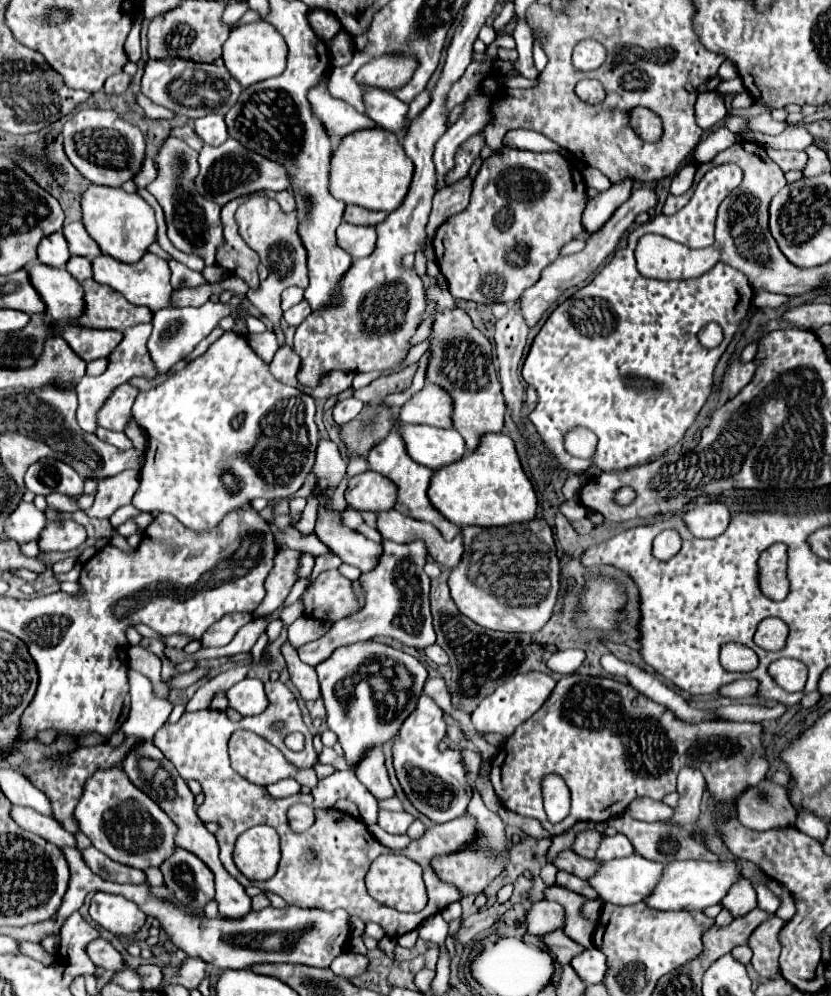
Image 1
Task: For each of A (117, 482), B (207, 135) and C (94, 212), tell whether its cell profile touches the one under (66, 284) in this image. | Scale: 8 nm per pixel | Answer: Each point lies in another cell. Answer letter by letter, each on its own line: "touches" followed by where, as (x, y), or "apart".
A: apart
B: apart
C: apart

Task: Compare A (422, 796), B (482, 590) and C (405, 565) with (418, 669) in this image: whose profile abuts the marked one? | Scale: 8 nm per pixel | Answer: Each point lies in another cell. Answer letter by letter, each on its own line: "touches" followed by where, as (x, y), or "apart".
A: touches (408, 716)
B: apart
C: touches (345, 645)

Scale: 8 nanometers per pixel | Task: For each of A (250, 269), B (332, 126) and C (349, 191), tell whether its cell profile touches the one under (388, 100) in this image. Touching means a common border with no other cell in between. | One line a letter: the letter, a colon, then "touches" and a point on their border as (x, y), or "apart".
A: apart
B: touches (371, 118)
C: touches (389, 130)

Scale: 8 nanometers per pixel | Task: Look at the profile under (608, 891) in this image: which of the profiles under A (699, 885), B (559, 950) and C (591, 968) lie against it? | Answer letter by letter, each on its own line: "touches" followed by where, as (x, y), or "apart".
A: touches (656, 883)
B: apart
C: apart

